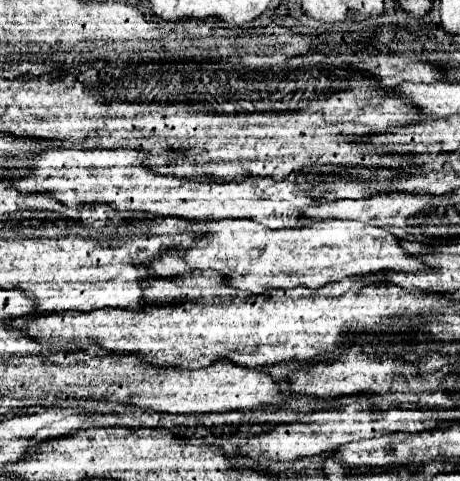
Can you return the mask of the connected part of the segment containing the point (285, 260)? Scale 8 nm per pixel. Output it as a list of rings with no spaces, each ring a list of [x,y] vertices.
[[[223,219],[223,221],[207,221],[191,227],[195,233],[209,233],[209,237],[203,237],[193,243],[187,251],[165,251],[161,259],[153,261],[153,273],[155,277],[175,277],[175,275],[189,275],[195,269],[213,269],[225,277],[229,277],[231,285],[243,291],[251,293],[261,293],[265,289],[273,287],[297,287],[305,285],[311,289],[319,289],[329,281],[341,281],[345,277],[355,277],[355,275],[367,275],[375,271],[403,271],[403,273],[423,273],[423,271],[433,271],[429,265],[421,263],[419,257],[413,257],[405,253],[401,247],[401,239],[395,235],[387,233],[383,237],[377,235],[377,227],[365,225],[359,227],[357,221],[343,221],[343,219],[325,219],[317,221],[311,227],[303,229],[301,233],[293,235],[293,231],[287,229],[267,229],[257,221],[251,219]]]

